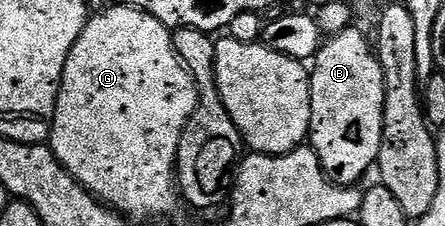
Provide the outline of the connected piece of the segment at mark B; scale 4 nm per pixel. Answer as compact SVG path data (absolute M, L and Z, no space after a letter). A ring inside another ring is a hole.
M352 25L340 35L328 38L313 60L311 73L311 134L309 145L317 153L321 169L332 183L354 187L367 170L374 168L381 153L383 110L385 109L385 73L370 38Z

